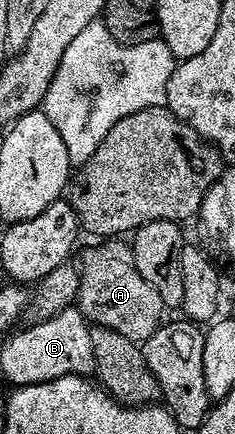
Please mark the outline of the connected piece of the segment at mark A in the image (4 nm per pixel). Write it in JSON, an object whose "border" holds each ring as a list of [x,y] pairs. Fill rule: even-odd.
{"border":[[[105,240],[101,246],[93,246],[85,250],[79,259],[80,278],[76,305],[85,319],[93,326],[111,328],[119,332],[119,336],[127,336],[135,343],[144,344],[162,325],[163,307],[159,300],[159,292],[139,276],[139,268],[135,268],[133,251],[121,240]]]}

